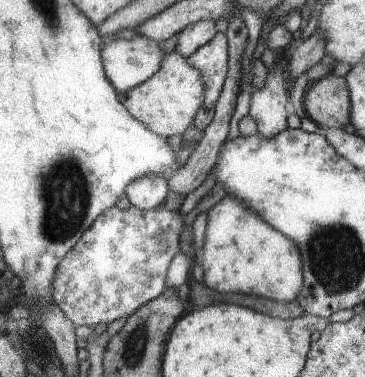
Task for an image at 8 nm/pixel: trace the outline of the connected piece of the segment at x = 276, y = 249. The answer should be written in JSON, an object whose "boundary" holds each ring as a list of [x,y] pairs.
{"boundary":[[[226,195],[208,210],[201,264],[204,284],[220,294],[245,293],[289,302],[304,288],[303,256],[298,244],[233,195]]]}

